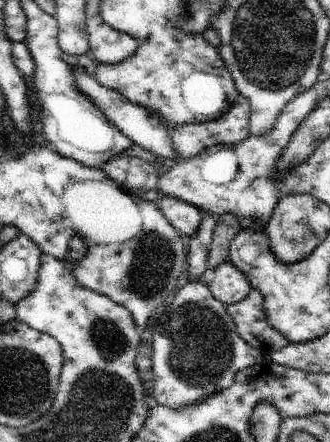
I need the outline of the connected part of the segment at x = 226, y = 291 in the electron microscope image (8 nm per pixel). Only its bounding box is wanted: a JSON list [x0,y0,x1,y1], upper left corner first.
[208,261,253,305]

